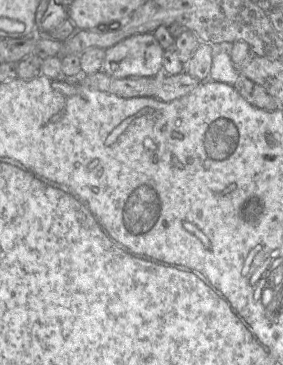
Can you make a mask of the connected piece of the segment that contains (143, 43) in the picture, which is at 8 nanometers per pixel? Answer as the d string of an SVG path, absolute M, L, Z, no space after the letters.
M153 33L135 34L106 49L102 71L115 78L155 77L165 74L162 71L164 51Z

